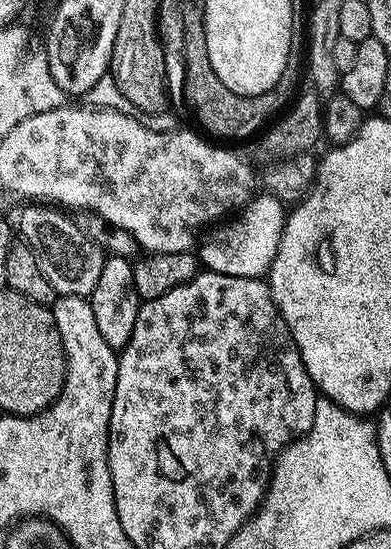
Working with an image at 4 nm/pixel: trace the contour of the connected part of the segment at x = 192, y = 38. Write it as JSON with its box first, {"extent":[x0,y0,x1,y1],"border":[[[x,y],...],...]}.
{"extent":[181,23,282,139],"border":[[[193,23],[187,24],[186,27],[184,87],[181,96],[186,99],[186,109],[194,112],[194,117],[198,120],[199,125],[197,128],[214,139],[220,139],[216,137],[250,136],[253,138],[279,112],[278,104],[282,101],[278,91],[261,93],[258,97],[244,97],[240,101],[238,94],[233,93],[228,87],[224,87],[224,83],[220,83],[220,75],[216,75],[216,71],[212,71],[212,59],[208,59],[206,27],[196,27]]]}

